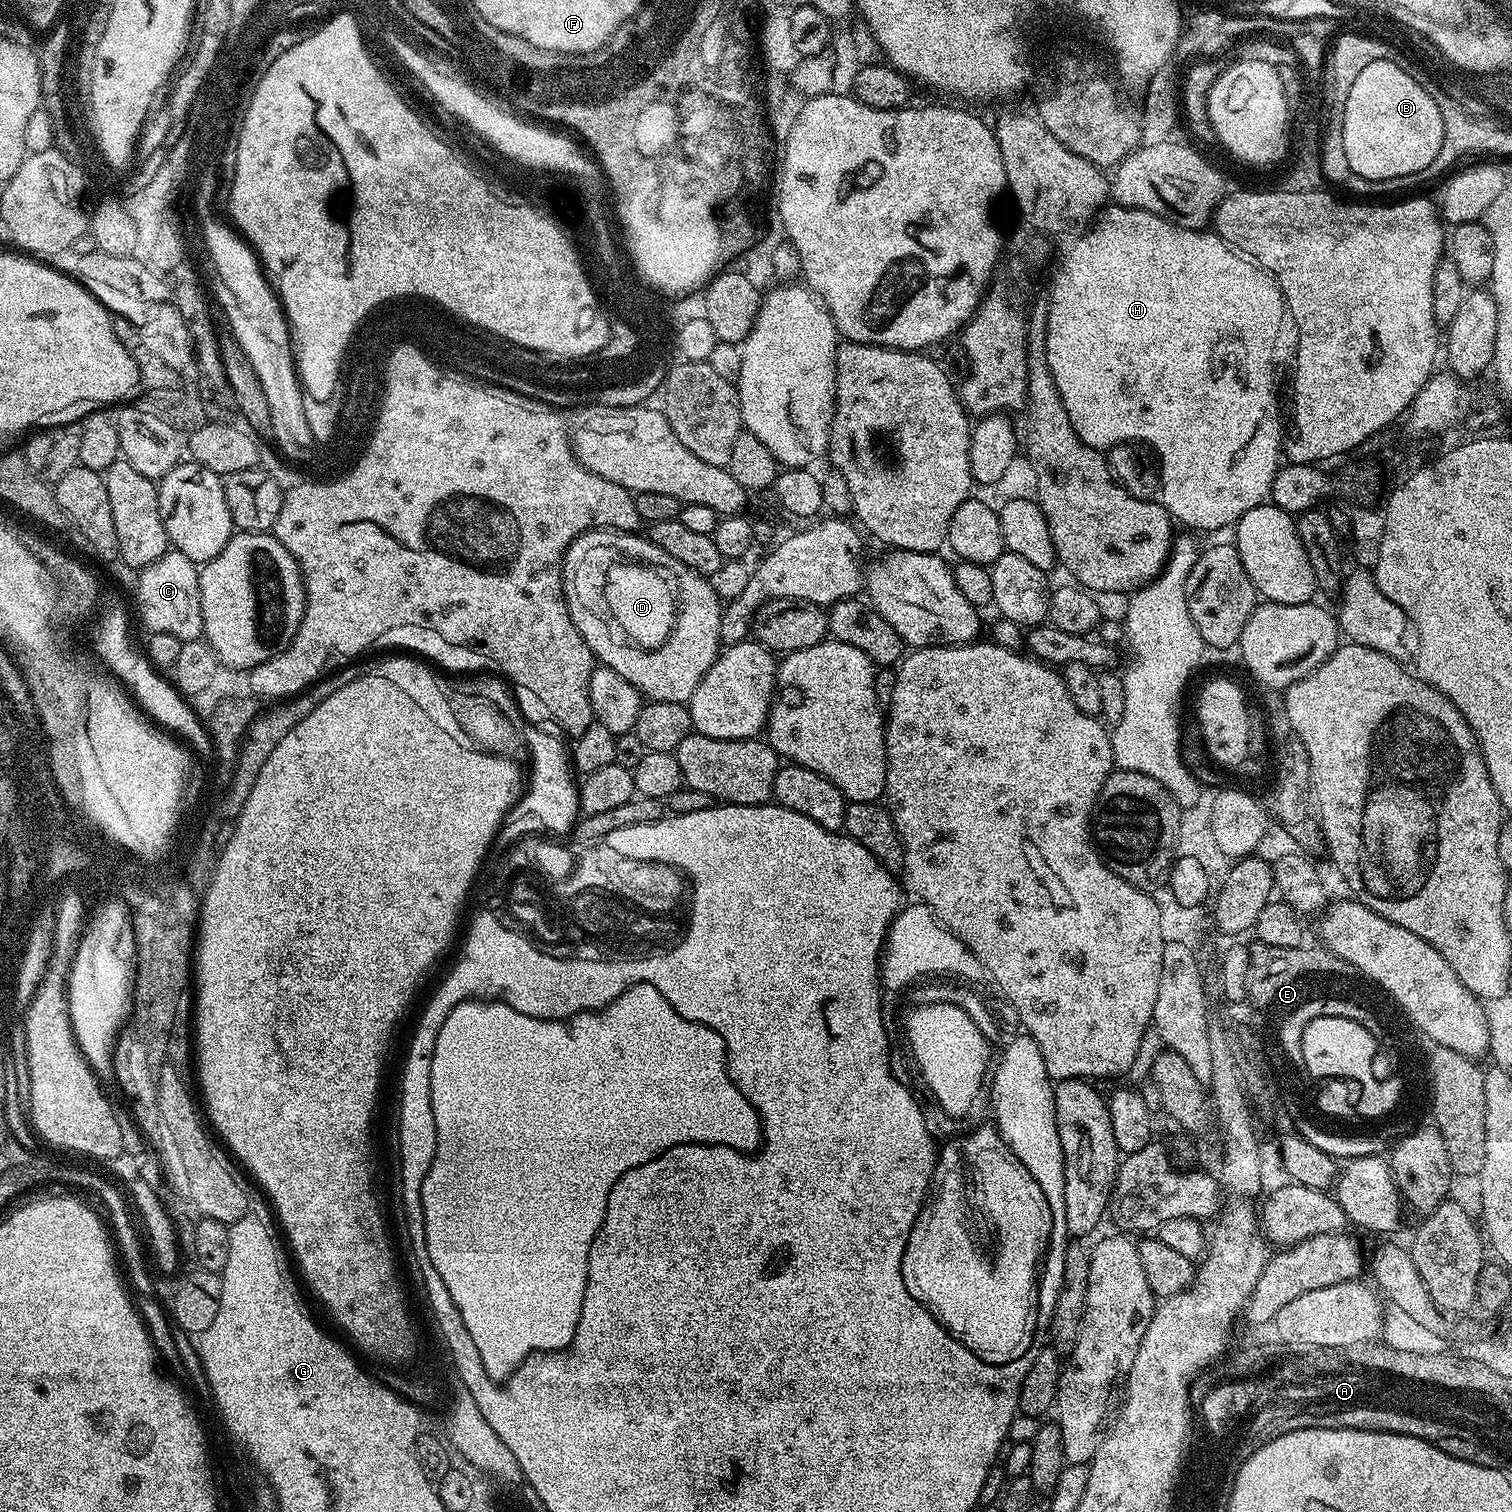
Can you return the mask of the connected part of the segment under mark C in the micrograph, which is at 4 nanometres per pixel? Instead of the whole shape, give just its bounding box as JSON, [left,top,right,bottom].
[135,550,204,641]

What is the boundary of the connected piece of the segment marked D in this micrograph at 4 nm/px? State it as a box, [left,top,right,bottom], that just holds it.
[608,562,676,650]

